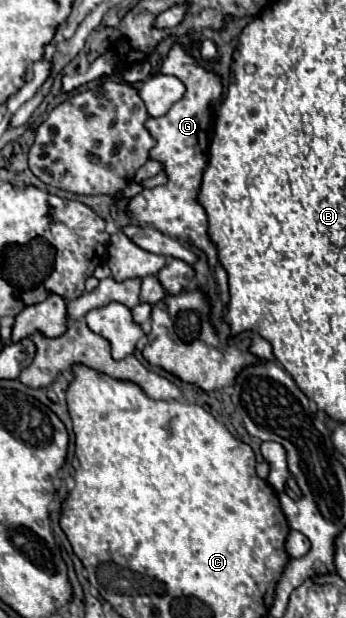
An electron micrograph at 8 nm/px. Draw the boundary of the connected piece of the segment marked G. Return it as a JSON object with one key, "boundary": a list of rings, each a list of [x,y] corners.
{"boundary":[[[175,44],[175,48],[169,51],[167,60],[161,66],[161,74],[177,76],[187,88],[183,98],[175,102],[165,116],[149,118],[145,122],[151,136],[157,140],[155,148],[151,150],[151,158],[161,160],[165,164],[169,182],[163,186],[143,190],[139,196],[135,196],[129,202],[129,214],[135,222],[153,224],[163,234],[185,240],[201,248],[207,254],[211,268],[215,268],[217,248],[207,234],[207,228],[209,228],[207,214],[205,214],[205,208],[199,204],[197,196],[199,196],[199,186],[203,178],[203,168],[207,166],[207,158],[209,158],[207,154],[209,142],[213,136],[211,102],[221,98],[221,82],[213,72],[207,72],[201,66],[197,66],[195,60],[179,44]]]}

